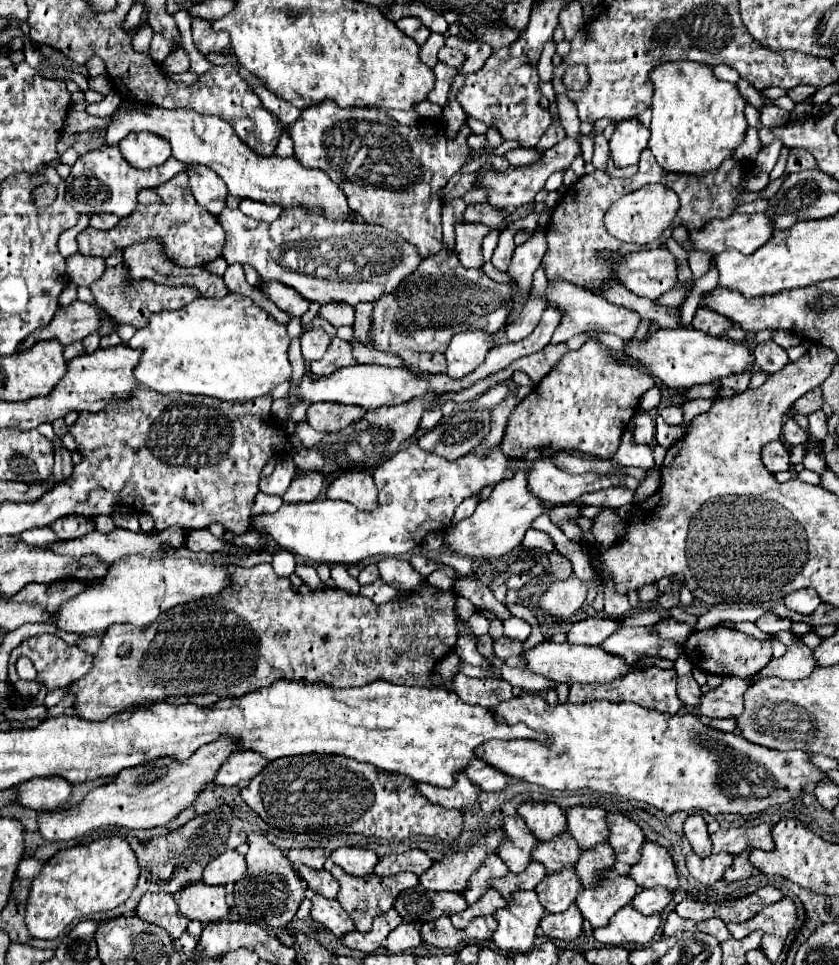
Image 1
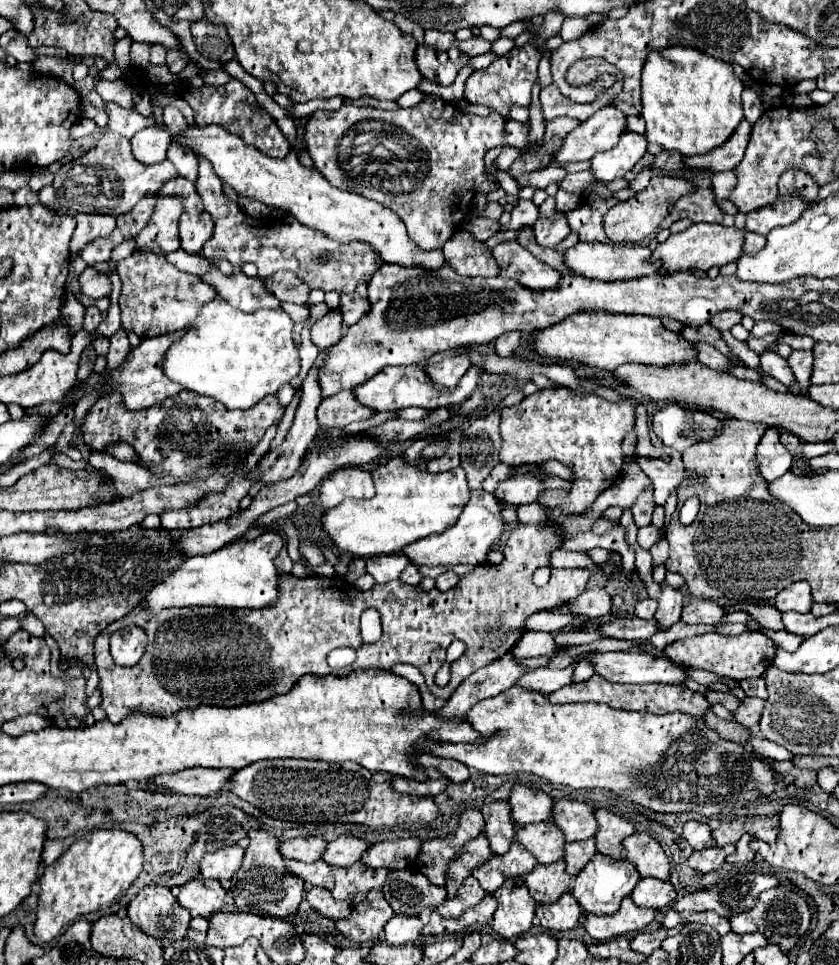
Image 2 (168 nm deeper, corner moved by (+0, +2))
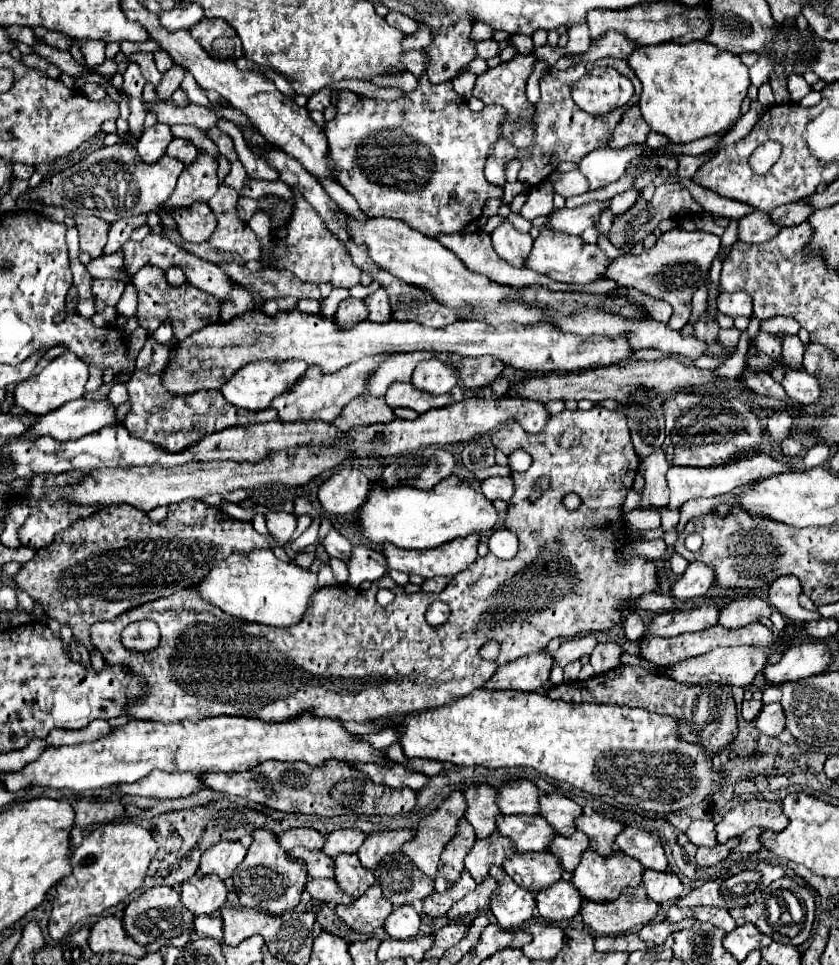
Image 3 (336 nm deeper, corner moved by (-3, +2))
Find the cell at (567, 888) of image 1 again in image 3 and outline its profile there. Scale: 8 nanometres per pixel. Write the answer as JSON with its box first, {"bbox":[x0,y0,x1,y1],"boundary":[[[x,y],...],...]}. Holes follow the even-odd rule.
{"bbox":[503,851,563,893],"boundary":[[[549,851],[513,853],[509,861],[503,861],[503,869],[517,885],[533,893],[553,885],[563,875],[563,867],[559,867],[559,861]]]}

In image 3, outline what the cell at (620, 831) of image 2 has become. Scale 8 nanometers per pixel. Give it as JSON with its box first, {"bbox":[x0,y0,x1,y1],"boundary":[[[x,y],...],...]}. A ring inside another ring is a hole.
{"bbox":[575,813,623,857],"boundary":[[[597,813],[581,815],[575,821],[575,827],[589,837],[591,849],[603,857],[607,857],[615,851],[615,837],[623,831],[623,825],[619,821],[613,821],[609,817],[597,815]]]}

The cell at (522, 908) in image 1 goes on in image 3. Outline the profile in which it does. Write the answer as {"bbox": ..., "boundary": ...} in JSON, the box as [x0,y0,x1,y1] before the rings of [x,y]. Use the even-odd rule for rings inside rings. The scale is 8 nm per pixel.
{"bbox":[491,867,535,929],"boundary":[[[491,867],[491,877],[499,883],[491,899],[491,911],[503,929],[513,929],[531,919],[535,909],[535,893],[521,889],[501,867]]]}

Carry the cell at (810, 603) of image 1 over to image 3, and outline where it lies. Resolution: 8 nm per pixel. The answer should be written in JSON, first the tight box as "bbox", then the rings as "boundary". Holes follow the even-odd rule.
{"bbox":[767,577,821,621],"boundary":[[[777,577],[767,595],[769,595],[769,603],[783,613],[785,617],[789,617],[791,621],[813,621],[813,619],[821,619],[819,613],[807,611],[799,605],[799,595],[801,595],[801,581],[797,577]]]}

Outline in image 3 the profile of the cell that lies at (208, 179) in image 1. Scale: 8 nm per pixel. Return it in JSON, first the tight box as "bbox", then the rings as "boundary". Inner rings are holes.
{"bbox":[167,139,199,165],"boundary":[[[173,139],[167,147],[167,155],[183,161],[185,165],[191,165],[191,161],[195,161],[197,153],[199,153],[197,147],[187,139]]]}

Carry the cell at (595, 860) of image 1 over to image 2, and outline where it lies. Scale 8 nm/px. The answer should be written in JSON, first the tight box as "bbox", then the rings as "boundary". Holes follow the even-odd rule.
{"bbox":[564,839,596,877],"boundary":[[[594,839],[566,843],[566,857],[564,857],[564,861],[566,861],[568,875],[576,877],[594,855],[596,855],[596,841]]]}

